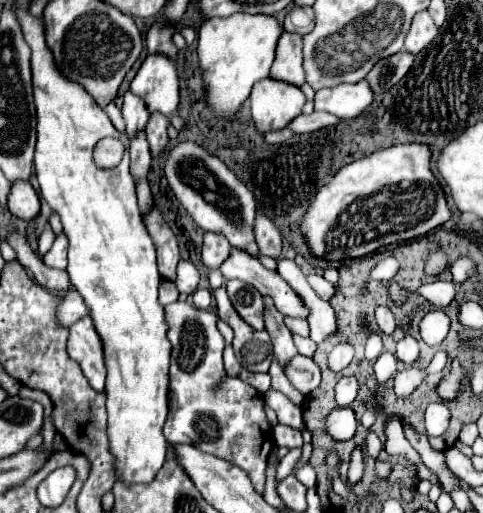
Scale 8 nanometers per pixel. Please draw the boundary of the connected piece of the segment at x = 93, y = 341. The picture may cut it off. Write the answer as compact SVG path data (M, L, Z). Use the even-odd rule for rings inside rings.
M90 316L80 318L72 326L68 326L68 354L72 360L76 360L88 378L90 386L96 392L104 390L106 380L106 366L104 366L104 352L102 352L102 340L98 338L94 324Z

